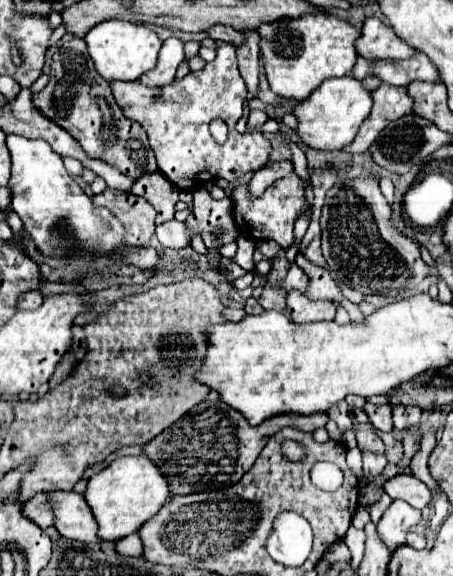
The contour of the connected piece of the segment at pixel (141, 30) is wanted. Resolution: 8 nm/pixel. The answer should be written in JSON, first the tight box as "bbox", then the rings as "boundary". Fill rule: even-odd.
{"bbox":[85,19,161,83],"boundary":[[[123,19],[101,21],[85,35],[87,49],[95,63],[99,75],[103,75],[109,83],[113,81],[137,81],[139,75],[151,71],[157,65],[157,55],[161,49],[161,39],[153,29],[143,23],[131,23]]]}

